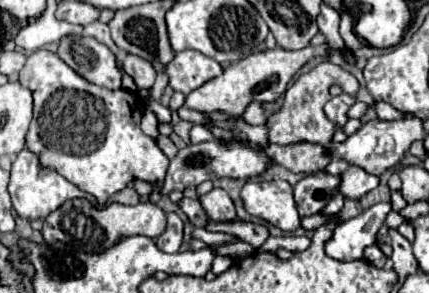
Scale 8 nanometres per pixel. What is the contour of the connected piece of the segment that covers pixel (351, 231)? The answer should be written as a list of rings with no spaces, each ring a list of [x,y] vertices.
[[[379,202],[359,216],[341,222],[333,236],[325,242],[325,252],[335,260],[359,260],[363,250],[377,242],[377,232],[391,212],[389,202]]]

